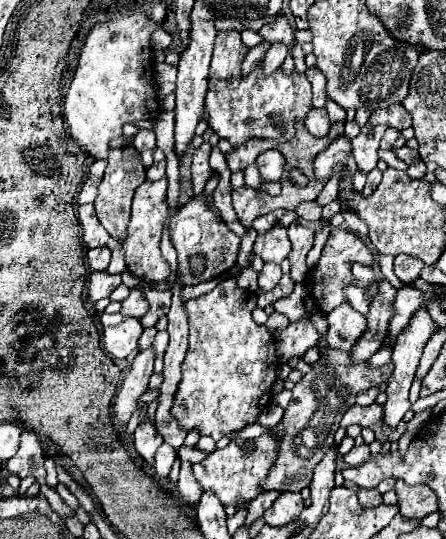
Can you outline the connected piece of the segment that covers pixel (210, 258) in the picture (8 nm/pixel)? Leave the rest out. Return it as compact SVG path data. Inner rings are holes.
M205 196L201 198L191 198L185 206L179 208L179 212L171 218L171 226L169 226L169 234L171 234L171 242L179 254L179 276L183 280L183 284L201 284L201 282L207 282L211 278L217 278L221 274L225 274L231 266L235 266L235 260L237 260L237 252L239 252L239 244L241 244L241 238L237 234L233 234L225 222L221 218L217 218L205 204ZM193 254L205 254L205 262L207 262L207 268L205 268L205 274L201 274L199 278L197 276L191 276L189 272L189 256Z

